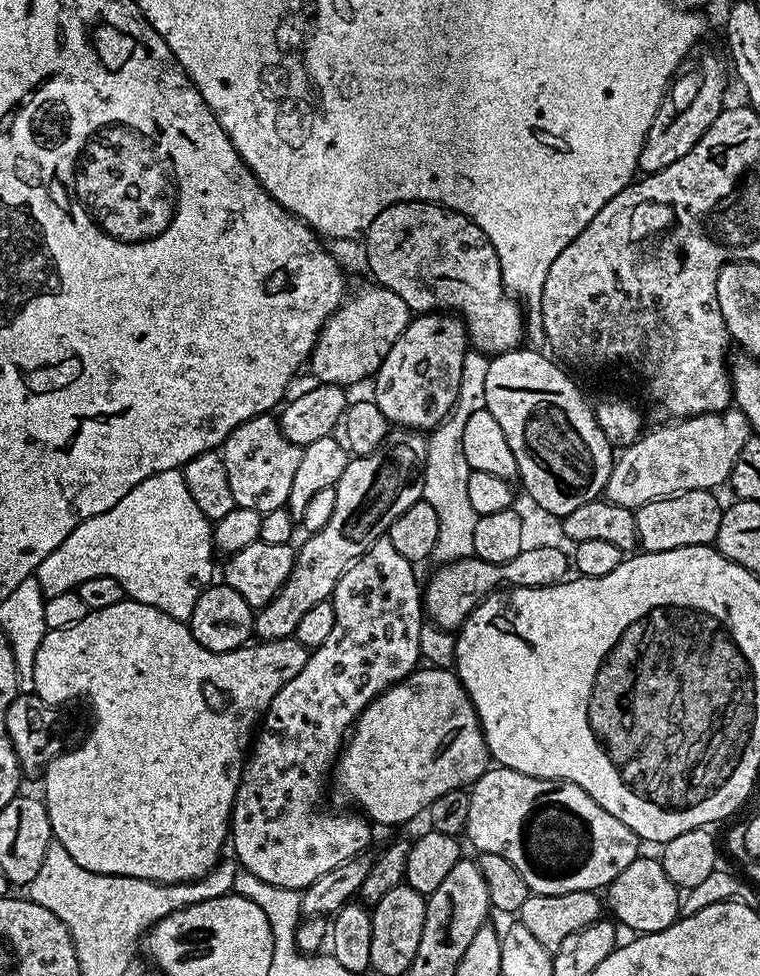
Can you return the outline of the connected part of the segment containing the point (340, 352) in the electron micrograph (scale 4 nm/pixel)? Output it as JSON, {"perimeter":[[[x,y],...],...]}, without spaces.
{"perimeter":[[[367,282],[356,293],[349,295],[341,304],[338,311],[324,324],[324,329],[320,335],[316,337],[316,345],[312,347],[312,355],[310,357],[310,365],[312,364],[312,372],[317,381],[322,384],[339,384],[341,386],[349,386],[348,384],[356,384],[359,380],[375,377],[376,372],[383,368],[386,354],[392,351],[394,342],[398,342],[398,338],[402,338],[402,334],[406,330],[406,326],[412,319],[414,314],[406,306],[406,302],[402,302],[402,298],[398,298],[398,294],[394,294],[394,290],[384,288],[381,284],[375,282]]]}

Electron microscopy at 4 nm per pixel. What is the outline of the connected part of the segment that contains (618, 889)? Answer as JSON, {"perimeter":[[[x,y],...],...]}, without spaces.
{"perimeter":[[[647,854],[637,856],[630,866],[626,866],[626,870],[622,870],[622,874],[618,874],[618,878],[614,878],[614,882],[606,889],[606,895],[607,907],[608,904],[612,907],[611,915],[639,934],[666,930],[681,915],[681,889],[670,882],[670,878],[666,878],[666,870],[659,859],[652,857],[651,860]]]}

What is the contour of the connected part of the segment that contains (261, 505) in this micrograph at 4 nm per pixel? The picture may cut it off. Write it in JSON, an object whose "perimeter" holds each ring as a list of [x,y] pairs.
{"perimeter":[[[275,415],[255,416],[234,429],[223,442],[222,455],[237,508],[263,514],[287,505],[298,462],[302,462],[302,448],[282,434]]]}

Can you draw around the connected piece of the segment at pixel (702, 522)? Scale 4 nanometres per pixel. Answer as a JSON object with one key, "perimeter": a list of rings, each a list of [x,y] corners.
{"perimeter":[[[690,490],[665,500],[646,502],[635,509],[636,524],[640,528],[639,547],[645,552],[665,552],[699,544],[711,545],[718,534],[724,508],[716,501],[712,490]]]}

